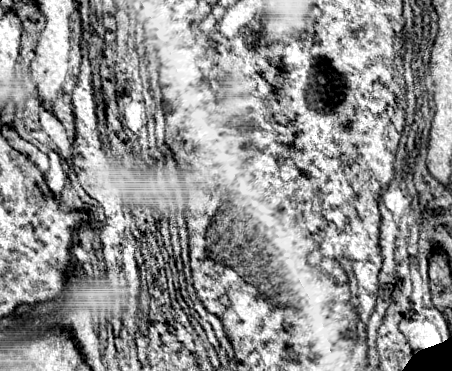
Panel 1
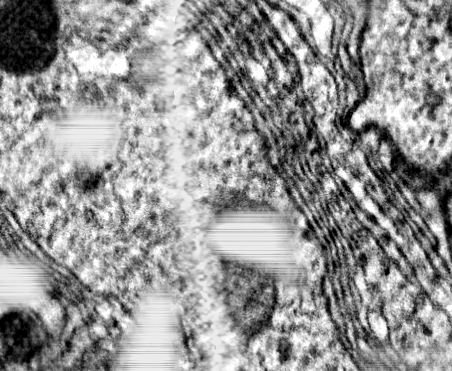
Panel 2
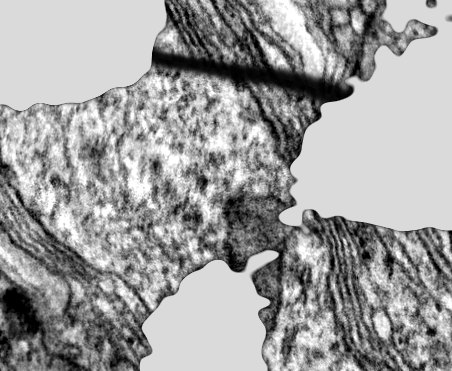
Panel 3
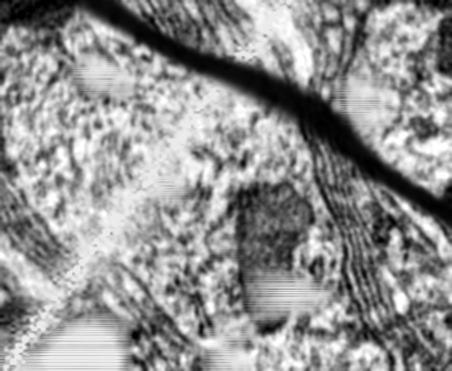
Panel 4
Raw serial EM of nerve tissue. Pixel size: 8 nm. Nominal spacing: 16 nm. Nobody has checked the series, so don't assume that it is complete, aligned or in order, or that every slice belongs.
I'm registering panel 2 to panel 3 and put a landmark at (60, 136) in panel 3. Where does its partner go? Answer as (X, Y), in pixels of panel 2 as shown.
(55, 167)

